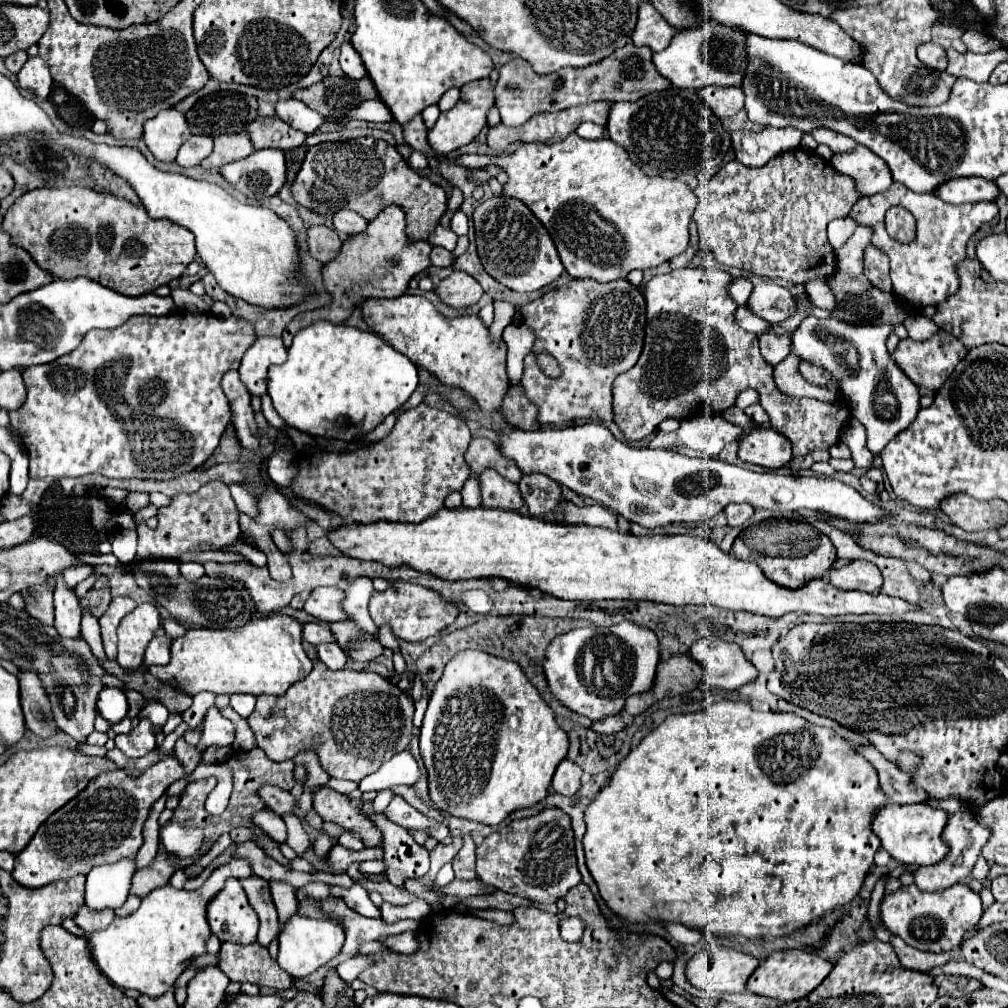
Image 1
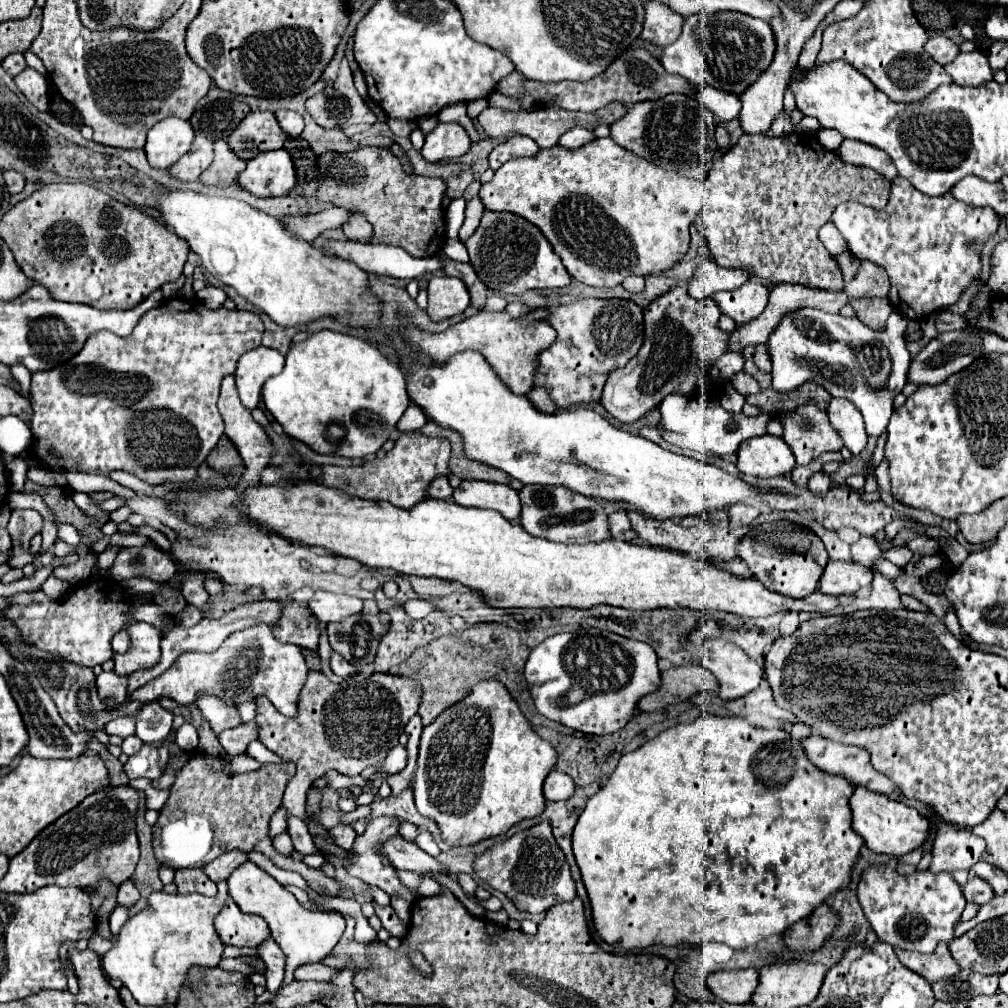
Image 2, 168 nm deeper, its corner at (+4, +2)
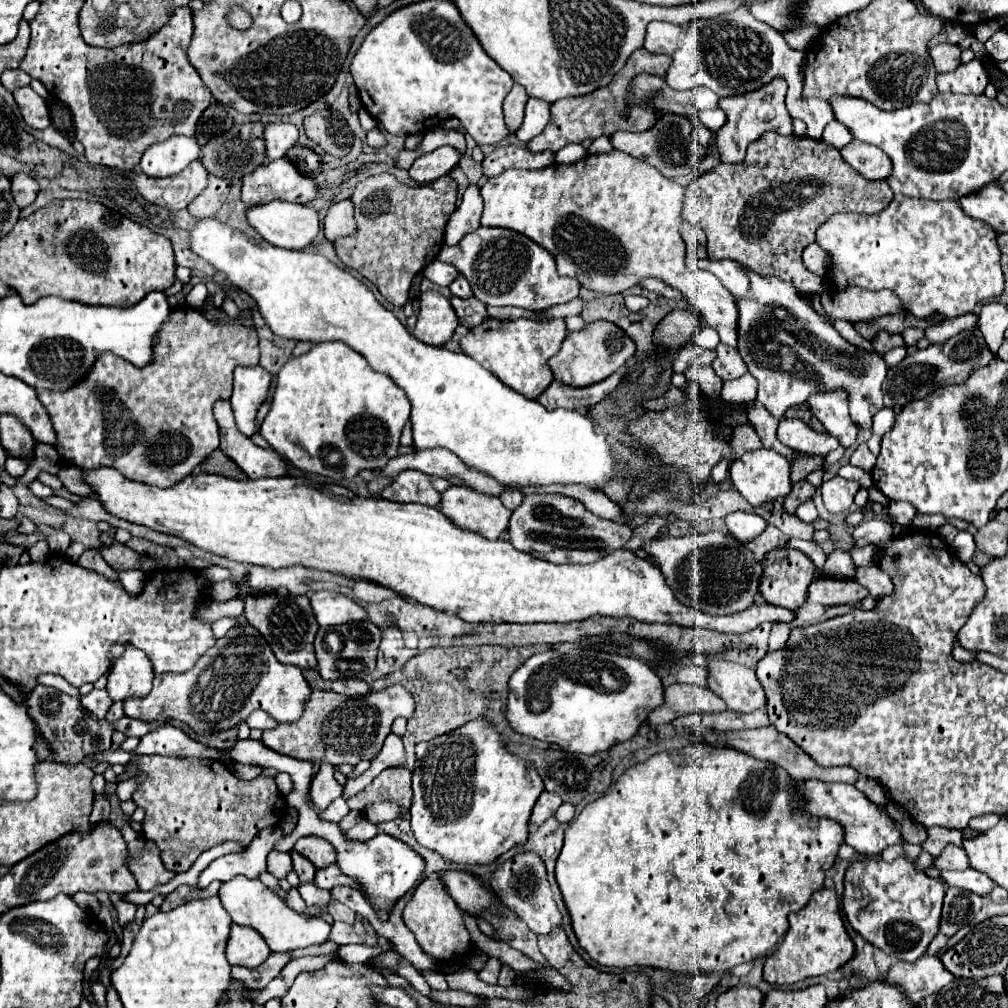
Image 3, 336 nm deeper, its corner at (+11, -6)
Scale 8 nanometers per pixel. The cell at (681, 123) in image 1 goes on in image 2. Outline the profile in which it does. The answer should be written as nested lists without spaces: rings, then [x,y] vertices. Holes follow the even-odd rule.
[[[668,94],[656,102],[640,102],[628,108],[628,114],[610,126],[610,138],[656,166],[666,170],[682,170],[686,166],[692,168],[704,162],[712,162],[718,150],[718,144],[712,136],[714,128],[714,116],[704,112],[704,108],[696,104],[694,96]]]

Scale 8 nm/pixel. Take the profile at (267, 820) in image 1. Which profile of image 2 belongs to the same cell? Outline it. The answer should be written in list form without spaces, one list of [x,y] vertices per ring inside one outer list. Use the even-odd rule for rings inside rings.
[[[284,834],[284,836],[276,836],[276,840],[272,842],[272,846],[276,848],[278,854],[284,854],[284,856],[290,856],[290,854],[294,852],[294,848],[292,848],[292,840],[290,840],[288,834]]]

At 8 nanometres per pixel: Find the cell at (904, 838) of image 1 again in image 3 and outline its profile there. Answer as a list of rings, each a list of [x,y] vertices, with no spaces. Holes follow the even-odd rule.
[[[807,780],[807,782],[797,782],[797,784],[799,784],[799,796],[805,798],[805,808],[809,808],[809,814],[825,816],[825,818],[839,822],[845,828],[845,844],[849,844],[855,852],[859,852],[863,856],[875,856],[875,854],[881,854],[887,846],[905,844],[897,824],[887,814],[887,810],[873,804],[855,786],[827,784],[827,782],[819,782],[819,780]]]

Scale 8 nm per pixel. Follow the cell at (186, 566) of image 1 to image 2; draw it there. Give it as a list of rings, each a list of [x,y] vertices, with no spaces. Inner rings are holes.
[[[184,572],[182,574],[182,596],[186,598],[188,604],[194,604],[198,608],[206,608],[208,604],[208,594],[202,586],[204,574],[200,572]]]

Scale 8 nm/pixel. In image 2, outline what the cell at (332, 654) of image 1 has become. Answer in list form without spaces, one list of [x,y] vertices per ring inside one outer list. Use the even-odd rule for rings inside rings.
[[[332,654],[330,666],[332,666],[332,672],[334,672],[336,676],[352,676],[352,674],[358,672],[358,668],[354,668],[354,666],[352,666],[350,662],[346,662],[346,660],[340,660],[340,656],[336,656],[336,654]]]

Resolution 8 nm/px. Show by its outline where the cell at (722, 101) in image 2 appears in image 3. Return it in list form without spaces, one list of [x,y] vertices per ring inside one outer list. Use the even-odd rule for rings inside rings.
[[[713,108],[713,110],[703,110],[699,114],[699,120],[701,120],[701,124],[705,128],[709,128],[711,132],[717,132],[725,124],[727,116],[725,116],[725,112],[721,108]]]

